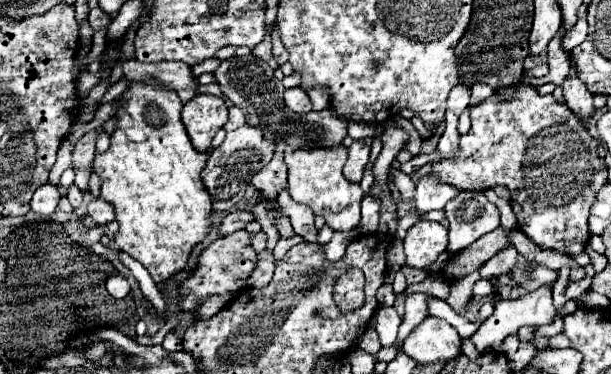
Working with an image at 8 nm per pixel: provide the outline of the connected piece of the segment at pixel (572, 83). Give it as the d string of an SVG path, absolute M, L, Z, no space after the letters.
M570 68L570 74L566 76L564 84L564 98L568 108L578 114L578 116L590 116L594 112L594 104L592 104L592 94L588 92L586 84L582 84L582 80L578 80L578 74Z

